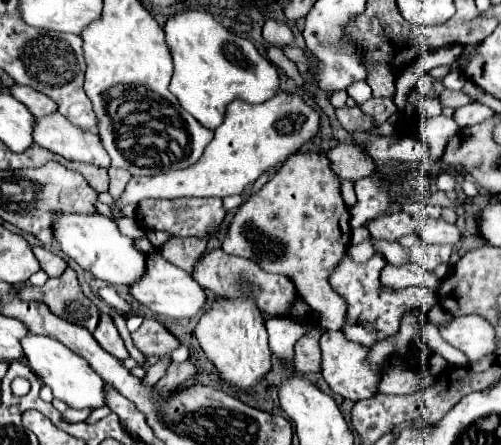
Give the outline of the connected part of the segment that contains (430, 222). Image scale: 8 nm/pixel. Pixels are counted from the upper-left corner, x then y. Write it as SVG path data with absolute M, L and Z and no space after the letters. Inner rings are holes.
M428 216L424 218L420 234L428 244L458 244L458 240L462 236L458 226L448 224L442 218L434 220L434 218L428 218Z

